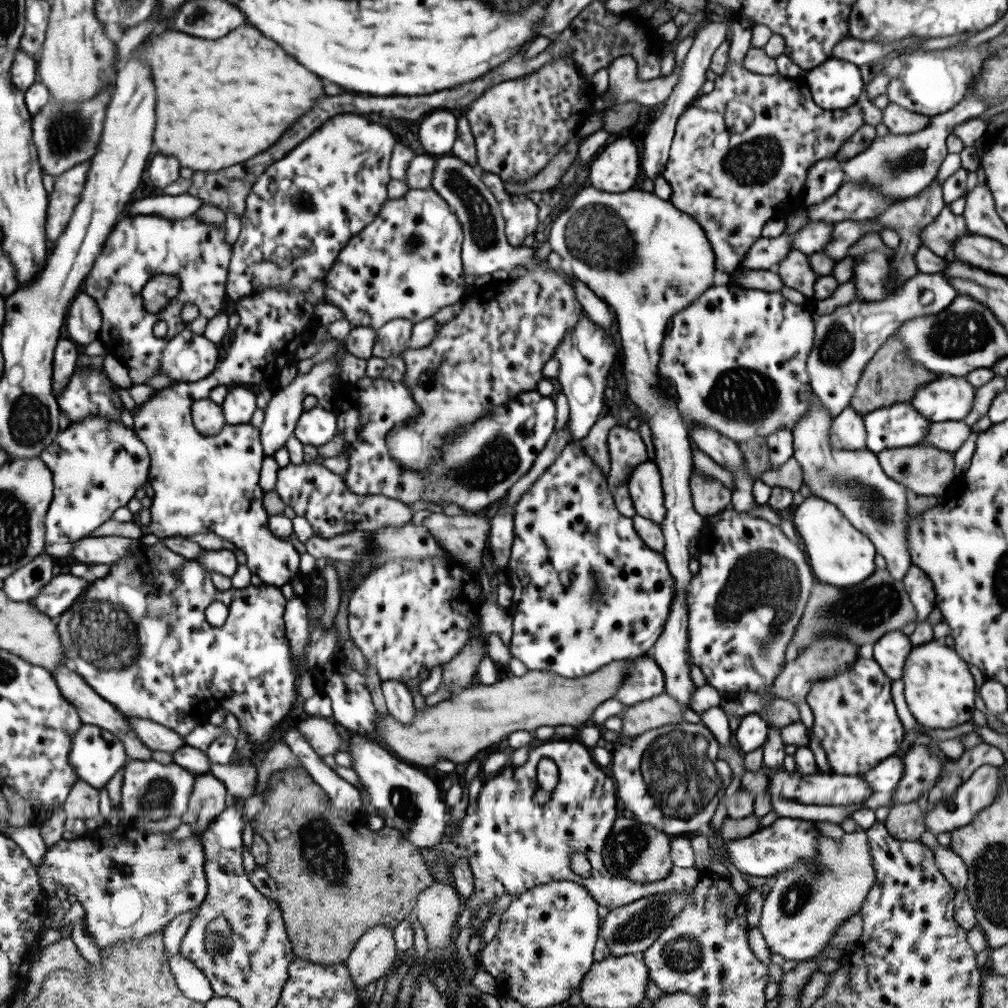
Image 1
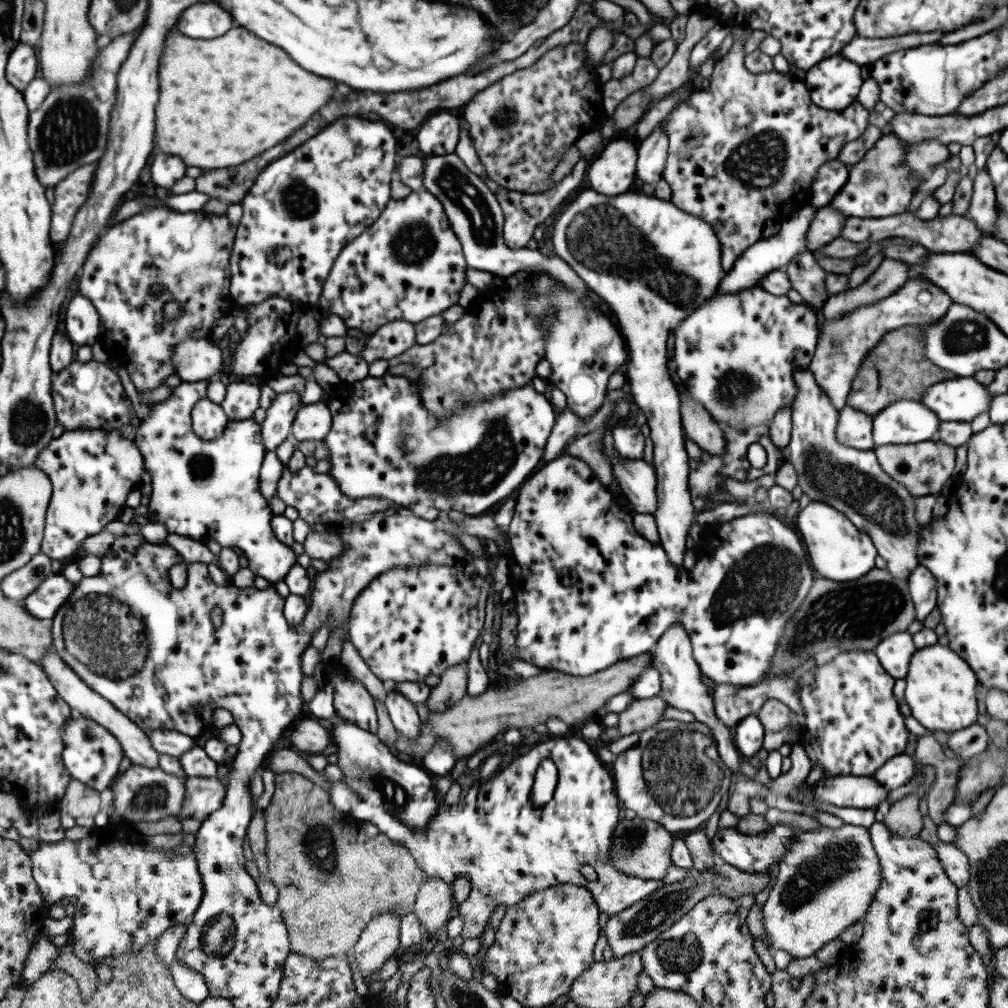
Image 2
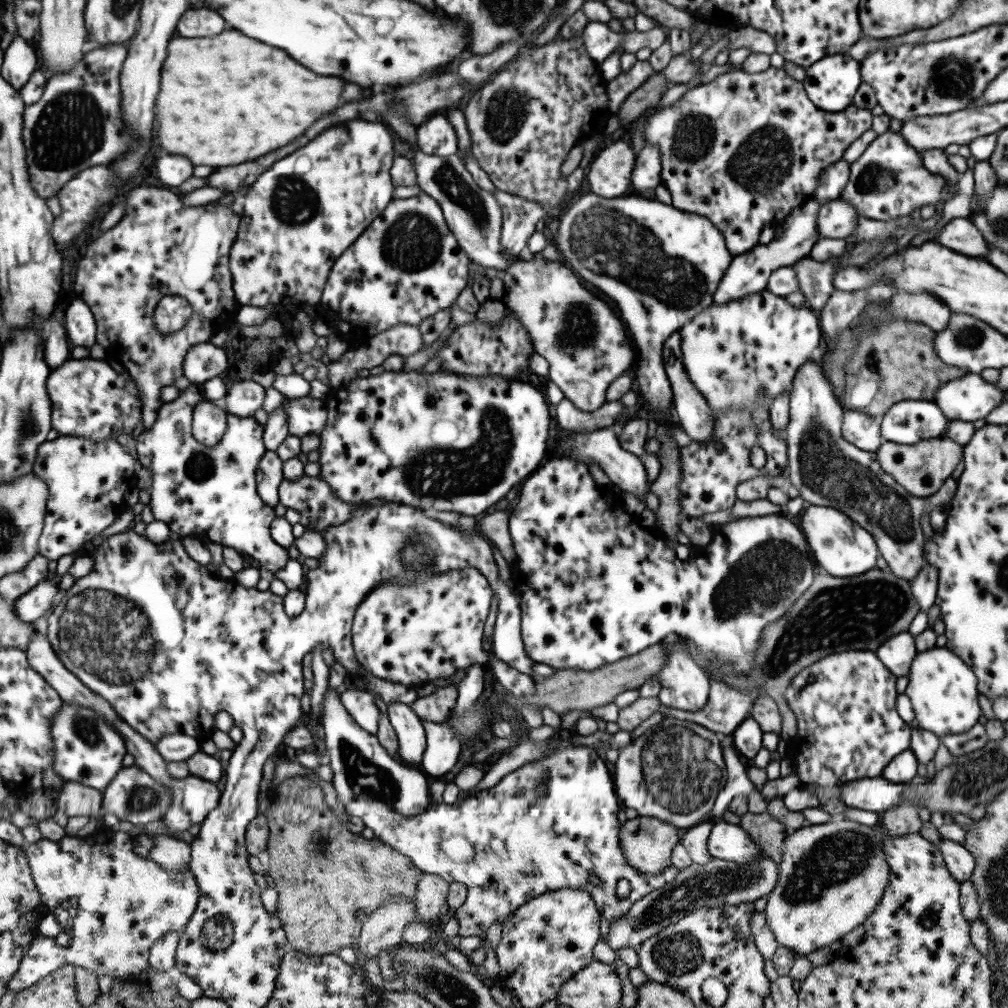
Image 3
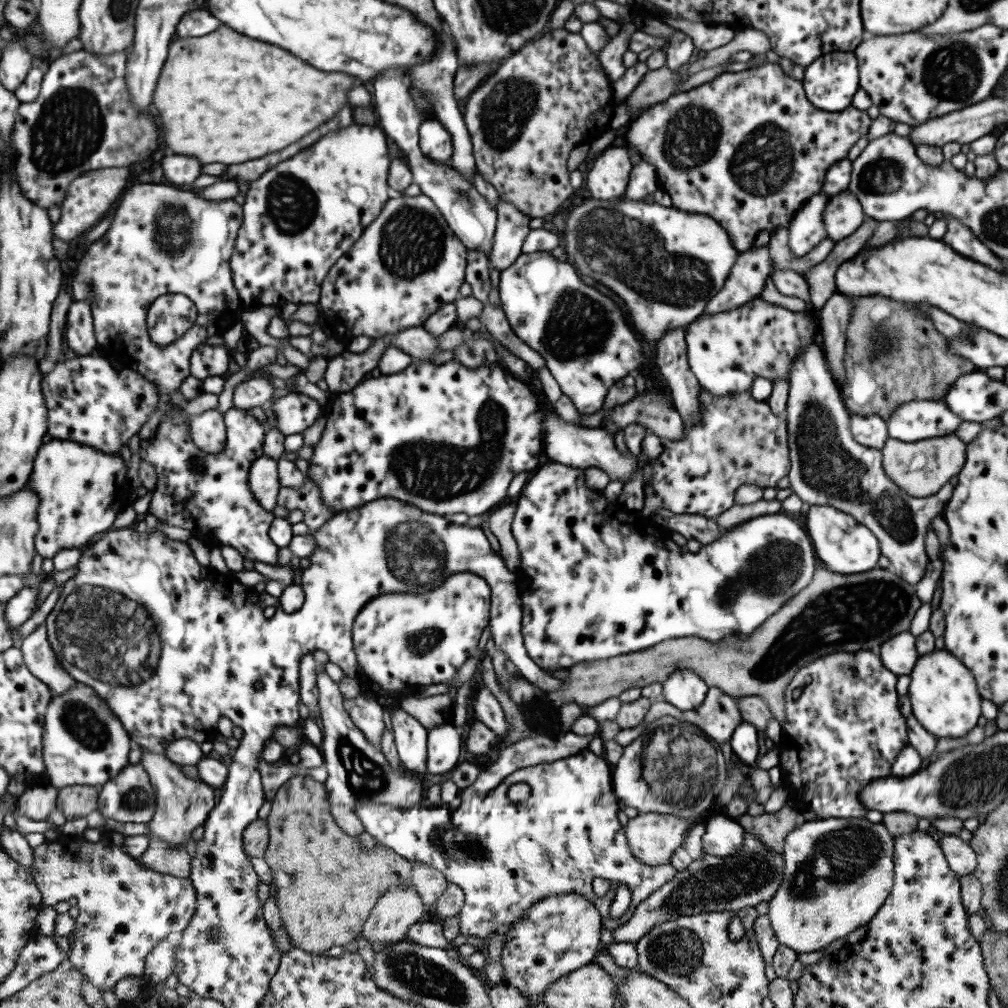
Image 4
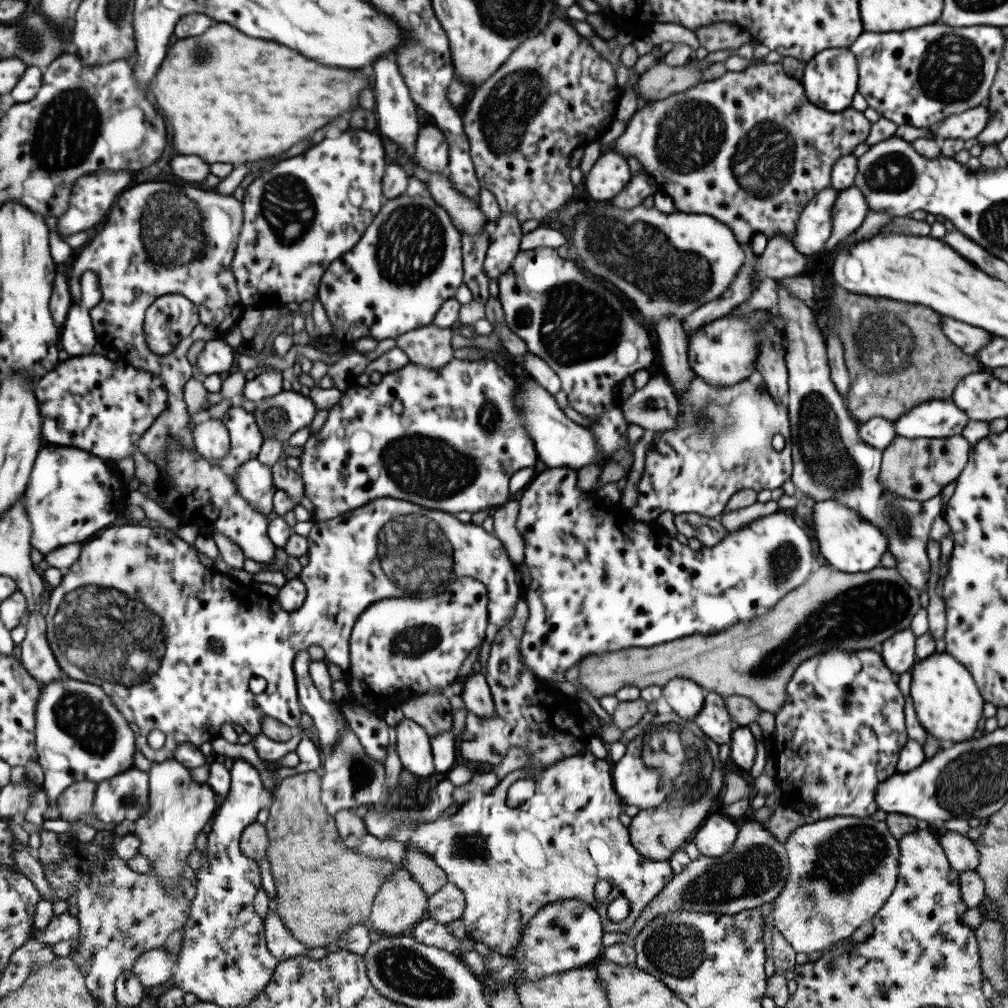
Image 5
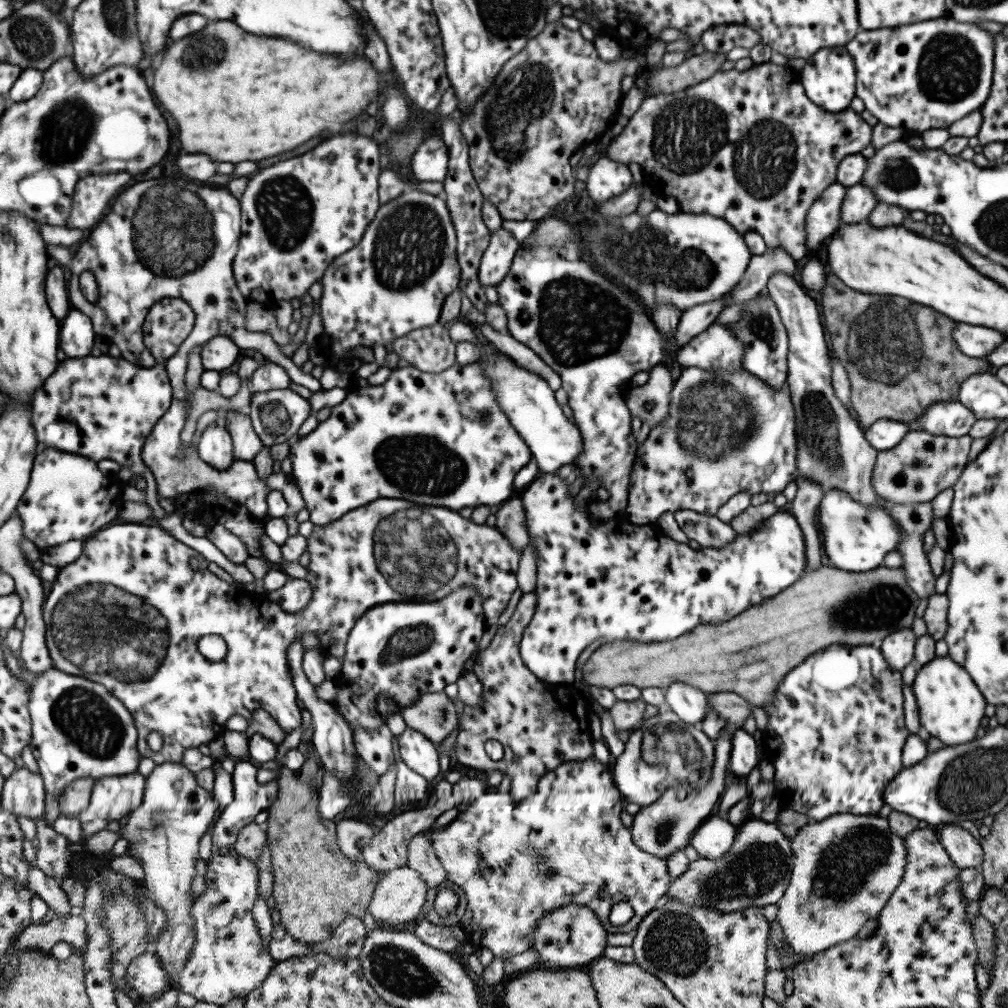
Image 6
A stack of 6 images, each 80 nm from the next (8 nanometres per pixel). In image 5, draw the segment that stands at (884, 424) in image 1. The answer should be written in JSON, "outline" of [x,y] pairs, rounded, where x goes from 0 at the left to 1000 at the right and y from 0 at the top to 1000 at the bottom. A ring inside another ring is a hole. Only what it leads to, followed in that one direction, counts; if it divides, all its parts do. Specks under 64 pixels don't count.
{"outline":[[[943,397],[913,399],[887,418],[888,433],[894,435],[938,435],[952,432],[959,412]]]}

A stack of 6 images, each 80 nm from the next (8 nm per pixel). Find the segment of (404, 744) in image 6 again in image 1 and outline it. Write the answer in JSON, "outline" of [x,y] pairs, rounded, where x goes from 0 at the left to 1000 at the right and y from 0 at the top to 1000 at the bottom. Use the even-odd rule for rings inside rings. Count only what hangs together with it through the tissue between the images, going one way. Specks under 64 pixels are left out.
{"outline":[[[382,675],[377,677],[377,685],[381,690],[384,708],[404,721],[410,715],[412,707],[405,683],[398,677]]]}

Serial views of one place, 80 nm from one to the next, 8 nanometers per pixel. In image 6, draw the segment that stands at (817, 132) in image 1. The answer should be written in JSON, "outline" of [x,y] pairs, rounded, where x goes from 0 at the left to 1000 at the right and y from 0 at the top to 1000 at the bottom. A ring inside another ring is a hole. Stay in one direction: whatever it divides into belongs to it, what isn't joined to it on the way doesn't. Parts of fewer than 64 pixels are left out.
{"outline":[[[747,63],[747,67],[743,66],[737,70],[724,68],[720,70],[711,70],[707,75],[683,85],[678,89],[665,91],[664,93],[652,92],[651,94],[642,94],[636,100],[632,109],[624,116],[622,123],[616,131],[607,136],[603,144],[596,151],[606,160],[616,161],[616,163],[630,162],[638,169],[638,173],[643,183],[648,185],[659,194],[668,196],[674,204],[676,211],[682,212],[703,212],[709,216],[716,216],[720,219],[733,234],[743,229],[747,229],[757,235],[760,246],[774,244],[781,252],[786,254],[790,260],[801,256],[802,248],[799,242],[799,216],[801,207],[805,201],[813,195],[813,192],[828,182],[828,169],[830,163],[840,154],[854,151],[860,143],[863,142],[865,125],[854,118],[852,112],[840,107],[832,111],[820,111],[812,105],[809,105],[800,95],[793,80],[792,73],[779,71],[775,64],[775,73],[767,71],[766,63],[761,63]]]}

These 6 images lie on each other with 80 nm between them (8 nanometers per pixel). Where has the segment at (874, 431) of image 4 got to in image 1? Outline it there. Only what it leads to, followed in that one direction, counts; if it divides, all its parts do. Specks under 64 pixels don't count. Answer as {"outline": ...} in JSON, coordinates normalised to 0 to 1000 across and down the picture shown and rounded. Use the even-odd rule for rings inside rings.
{"outline":[[[840,402],[825,415],[820,437],[822,442],[832,446],[858,445],[858,426],[855,412]]]}

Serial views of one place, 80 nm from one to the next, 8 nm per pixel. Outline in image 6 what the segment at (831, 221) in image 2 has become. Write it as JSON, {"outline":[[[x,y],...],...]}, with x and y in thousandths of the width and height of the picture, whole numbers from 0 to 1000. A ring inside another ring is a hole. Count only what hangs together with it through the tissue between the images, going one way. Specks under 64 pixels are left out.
{"outline":[[[852,182],[838,187],[838,193],[834,199],[832,224],[842,224],[850,220],[859,219],[861,212],[870,203],[870,198],[860,185]]]}

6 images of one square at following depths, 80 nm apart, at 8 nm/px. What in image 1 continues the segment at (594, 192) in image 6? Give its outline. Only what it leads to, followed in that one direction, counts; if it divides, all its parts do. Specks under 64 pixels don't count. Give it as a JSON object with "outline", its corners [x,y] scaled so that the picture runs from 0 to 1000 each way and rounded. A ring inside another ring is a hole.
{"outline":[[[616,133],[581,166],[584,183],[602,191],[624,189],[634,175],[634,152],[627,136]]]}

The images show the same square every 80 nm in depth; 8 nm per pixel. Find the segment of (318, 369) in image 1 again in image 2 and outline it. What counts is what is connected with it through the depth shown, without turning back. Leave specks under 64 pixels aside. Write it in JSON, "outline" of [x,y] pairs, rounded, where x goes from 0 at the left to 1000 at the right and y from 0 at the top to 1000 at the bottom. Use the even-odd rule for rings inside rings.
{"outline":[[[292,387],[274,391],[258,420],[258,435],[264,447],[272,447],[281,437],[287,435],[294,405],[299,401]]]}

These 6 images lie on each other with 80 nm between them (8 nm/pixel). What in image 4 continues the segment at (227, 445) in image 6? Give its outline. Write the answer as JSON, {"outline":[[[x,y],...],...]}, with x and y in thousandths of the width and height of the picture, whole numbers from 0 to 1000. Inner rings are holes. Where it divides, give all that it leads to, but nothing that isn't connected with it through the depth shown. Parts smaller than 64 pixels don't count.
{"outline":[[[214,405],[188,414],[188,427],[191,441],[205,450],[215,450],[223,443],[223,411]]]}

